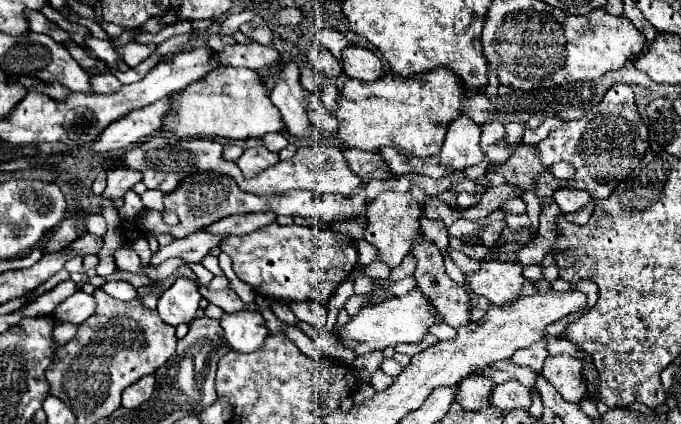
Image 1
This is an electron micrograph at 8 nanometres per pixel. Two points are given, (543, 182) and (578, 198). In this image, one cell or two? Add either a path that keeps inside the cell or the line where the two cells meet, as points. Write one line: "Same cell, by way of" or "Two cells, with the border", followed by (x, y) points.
Two cells, with the border (554, 202), (552, 193), (557, 188), (562, 187), (586, 190), (590, 192), (592, 197)

